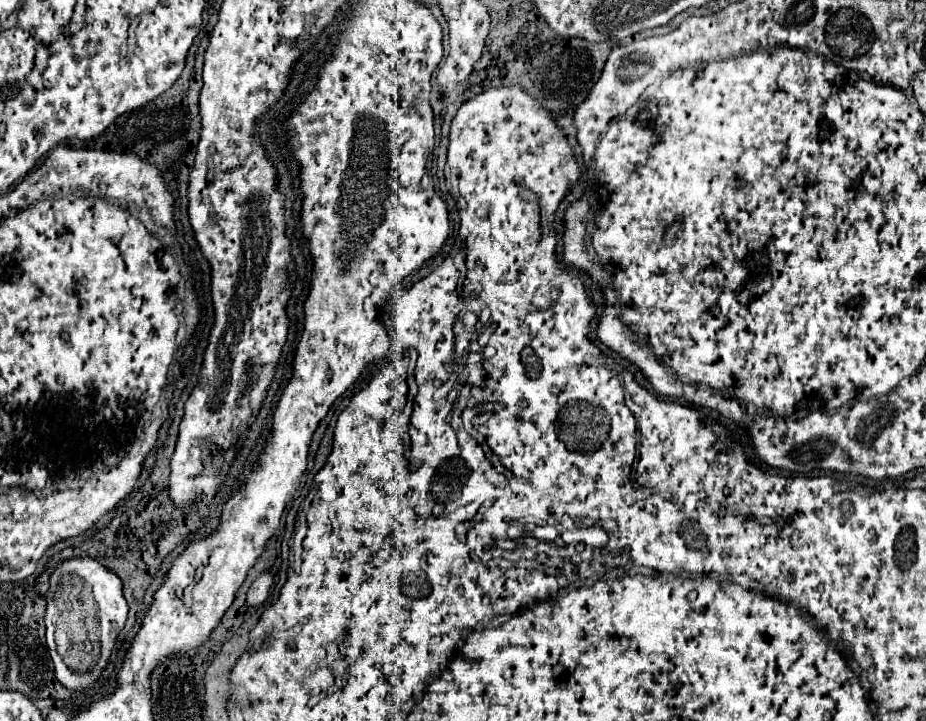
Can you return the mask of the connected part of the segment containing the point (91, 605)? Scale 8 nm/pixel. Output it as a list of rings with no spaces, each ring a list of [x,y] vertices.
[[[89,555],[65,559],[51,573],[49,591],[45,593],[47,647],[55,665],[55,677],[67,689],[87,689],[105,669],[129,611],[121,587],[119,575]]]

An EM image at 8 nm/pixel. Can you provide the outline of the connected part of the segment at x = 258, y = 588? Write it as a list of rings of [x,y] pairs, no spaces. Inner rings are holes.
[[[261,575],[261,577],[257,577],[257,579],[253,581],[253,585],[249,587],[249,591],[247,591],[247,599],[245,599],[247,607],[259,607],[259,605],[267,599],[271,583],[273,583],[271,575]]]

